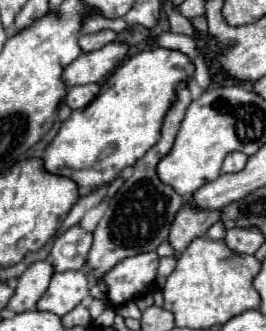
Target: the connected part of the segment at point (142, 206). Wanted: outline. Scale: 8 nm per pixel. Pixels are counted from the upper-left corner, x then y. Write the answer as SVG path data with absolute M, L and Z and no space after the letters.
M180 83L176 89L176 99L172 103L172 107L168 109L164 123L162 123L162 135L158 139L158 143L132 167L132 175L124 181L122 191L118 191L104 217L100 219L96 231L94 231L94 243L92 249L88 253L88 267L90 267L90 275L98 281L102 279L118 261L126 259L126 257L134 257L138 253L146 253L146 251L156 251L156 247L168 239L168 231L170 225L176 217L176 213L180 211L180 207L184 205L184 199L168 185L164 185L158 175L156 175L156 163L172 149L174 137L178 133L178 125L190 105L190 89L186 83Z

